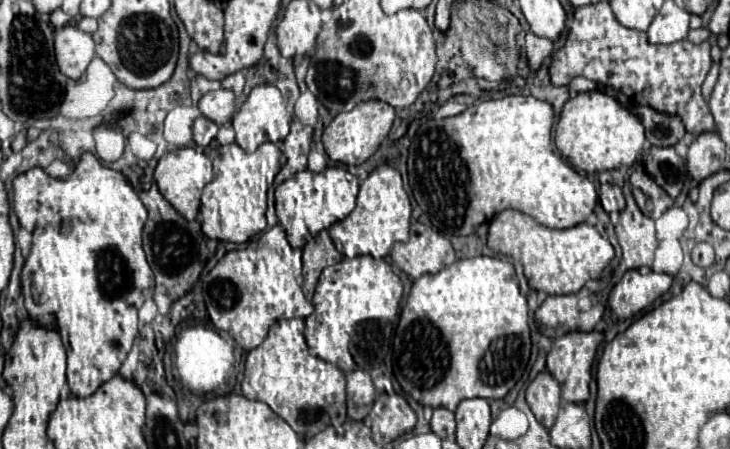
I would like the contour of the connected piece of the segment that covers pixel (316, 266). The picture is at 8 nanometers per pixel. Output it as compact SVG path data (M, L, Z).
M321 231L315 237L311 237L311 241L307 241L307 245L303 247L303 293L307 299L313 297L321 271L329 265L339 263L341 259L343 255L335 249L327 231Z

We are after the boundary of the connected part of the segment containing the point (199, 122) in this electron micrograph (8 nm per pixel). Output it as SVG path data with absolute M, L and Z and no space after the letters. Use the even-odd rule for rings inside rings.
M197 117L193 123L193 139L199 147L207 147L211 143L211 139L217 135L217 125L213 121L209 121L207 117Z

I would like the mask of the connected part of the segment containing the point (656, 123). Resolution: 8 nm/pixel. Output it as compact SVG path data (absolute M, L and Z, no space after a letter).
M637 105L635 113L641 119L645 127L645 137L651 145L671 147L685 135L685 127L677 115L659 113L647 105Z

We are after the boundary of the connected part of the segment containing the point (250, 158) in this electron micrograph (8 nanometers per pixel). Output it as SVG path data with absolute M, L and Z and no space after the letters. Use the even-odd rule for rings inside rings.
M271 141L259 145L257 151L247 153L237 143L221 145L213 153L215 179L205 185L201 197L201 227L211 239L223 242L245 243L265 229L267 211L267 189L275 175L283 167L285 157L279 147Z

